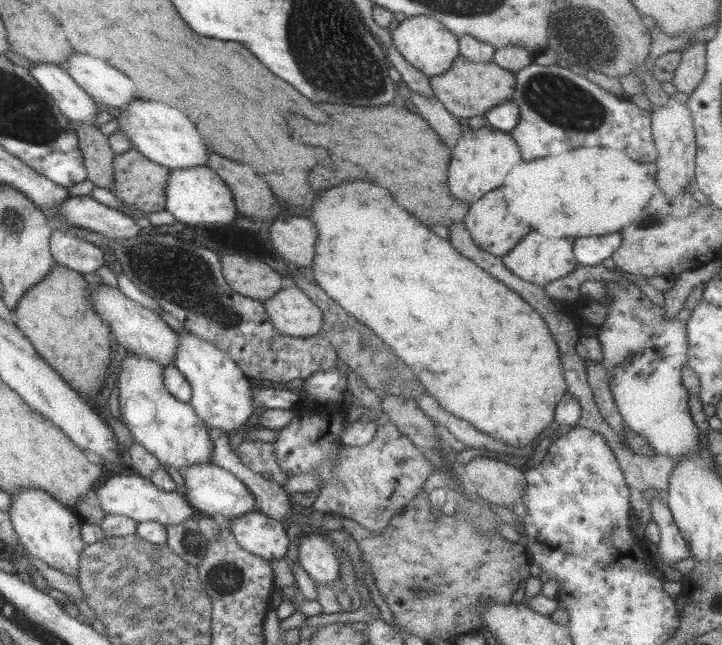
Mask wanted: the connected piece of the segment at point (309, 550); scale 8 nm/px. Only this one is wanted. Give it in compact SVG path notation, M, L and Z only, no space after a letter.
M319 531L299 537L297 560L315 583L329 584L339 579L339 565L334 548Z

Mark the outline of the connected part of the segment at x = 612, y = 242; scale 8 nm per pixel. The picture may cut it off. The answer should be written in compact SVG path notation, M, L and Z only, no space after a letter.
M609 234L609 236L589 236L589 238L576 238L572 251L578 265L593 266L609 258L621 242L621 235Z

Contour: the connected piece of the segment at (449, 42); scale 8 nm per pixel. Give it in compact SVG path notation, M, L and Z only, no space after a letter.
M425 15L405 18L403 22L399 22L395 30L391 30L390 38L402 58L427 77L443 74L459 55L456 36L453 36L453 33L438 20Z

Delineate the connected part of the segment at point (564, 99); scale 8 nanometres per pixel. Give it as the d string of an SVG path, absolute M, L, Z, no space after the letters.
M529 63L515 74L510 100L518 108L517 124L509 135L525 162L581 146L607 146L625 150L635 162L655 162L650 115L633 102L619 99L591 83L579 71L554 63Z

